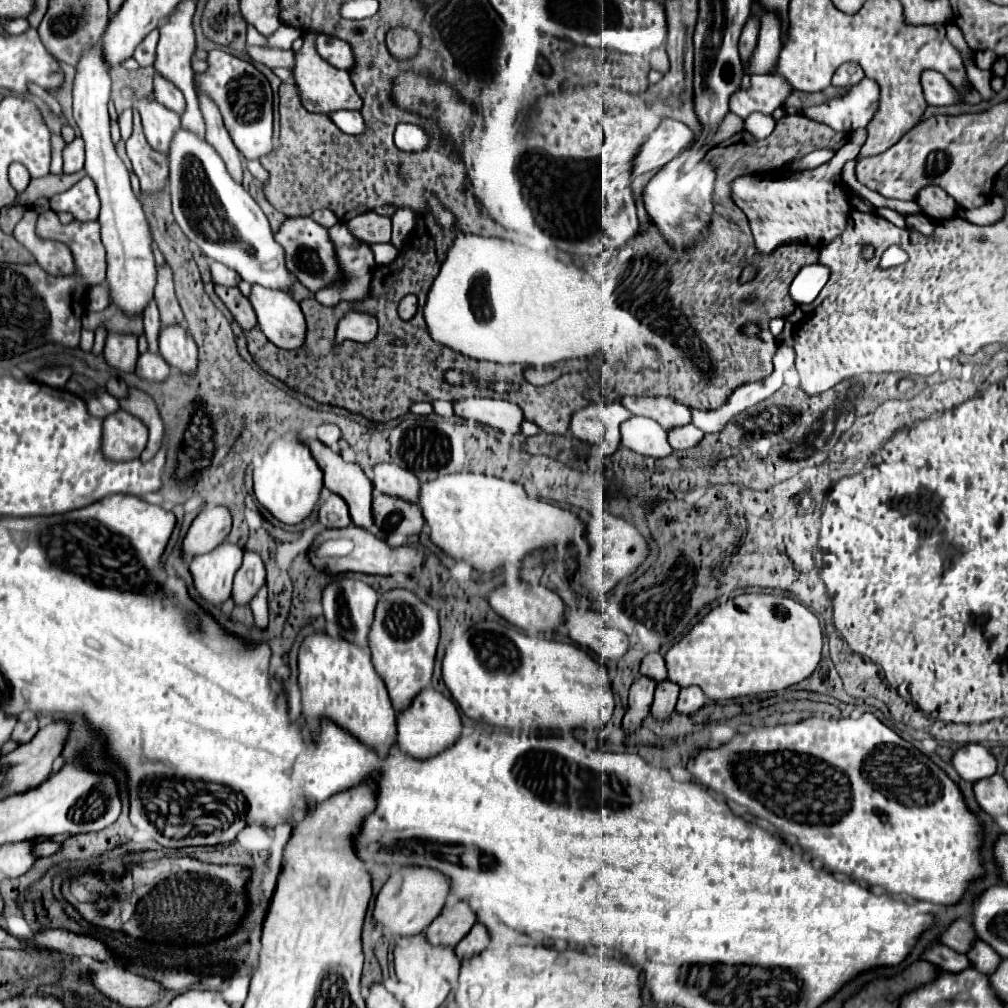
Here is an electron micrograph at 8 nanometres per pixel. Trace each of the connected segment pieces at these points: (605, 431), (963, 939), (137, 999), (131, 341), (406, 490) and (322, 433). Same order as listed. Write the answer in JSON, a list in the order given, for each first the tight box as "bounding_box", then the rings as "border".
[{"bounding_box":[570,403,632,455],"border":[[[620,403],[588,405],[572,415],[570,431],[576,439],[598,445],[604,455],[616,453],[620,445],[620,425],[632,417]]]},{"bounding_box":[942,919,978,953],"border":[[[970,919],[954,921],[950,925],[950,929],[944,931],[944,935],[942,935],[942,943],[958,953],[968,953],[968,949],[972,949],[972,943],[976,943],[976,939],[978,937],[976,937],[976,931],[974,931]]]},{"bounding_box":[92,963,162,1007],"border":[[[94,963],[92,981],[104,995],[122,1007],[150,1007],[162,993],[158,981],[112,963]]]},{"bounding_box":[104,335,138,373],"border":[[[110,335],[104,347],[104,359],[122,373],[134,373],[138,359],[138,339],[134,335]]]},{"bounding_box":[372,463,420,503],"border":[[[380,463],[372,469],[372,473],[374,473],[372,483],[376,491],[404,499],[408,503],[418,503],[420,481],[408,469],[402,469],[392,463]]]},{"bounding_box":[316,425,340,445],"border":[[[320,425],[318,429],[316,429],[316,437],[324,443],[324,445],[334,445],[334,443],[338,443],[338,439],[340,439],[340,429],[336,429],[336,425]]]}]

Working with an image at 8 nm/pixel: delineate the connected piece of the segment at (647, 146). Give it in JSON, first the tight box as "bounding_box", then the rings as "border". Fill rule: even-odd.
{"bounding_box":[634,119,694,177],"border":[[[662,119],[660,125],[648,135],[644,145],[640,145],[640,153],[634,161],[634,177],[652,169],[664,167],[670,159],[674,159],[688,143],[692,143],[694,133],[684,123],[676,119]]]}

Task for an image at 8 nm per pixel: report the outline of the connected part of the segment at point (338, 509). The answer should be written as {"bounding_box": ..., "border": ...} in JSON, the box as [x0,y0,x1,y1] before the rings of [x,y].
{"bounding_box":[320,493,350,529],"border":[[[330,493],[320,509],[320,523],[328,529],[340,529],[340,527],[346,527],[350,523],[350,515],[348,515],[348,505],[344,503],[344,499],[340,495],[334,495]]]}

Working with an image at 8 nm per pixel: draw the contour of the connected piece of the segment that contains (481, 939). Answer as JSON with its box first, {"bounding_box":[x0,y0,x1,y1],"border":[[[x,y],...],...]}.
{"bounding_box":[456,923,490,959],"border":[[[476,923],[470,933],[456,945],[456,955],[460,959],[464,957],[470,957],[470,955],[476,955],[480,953],[482,949],[486,949],[486,945],[490,943],[490,935],[486,931],[486,927],[482,923]]]}

